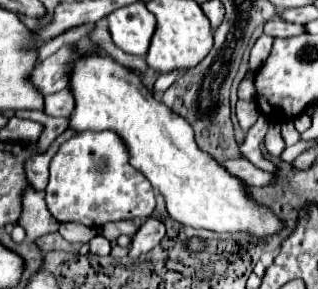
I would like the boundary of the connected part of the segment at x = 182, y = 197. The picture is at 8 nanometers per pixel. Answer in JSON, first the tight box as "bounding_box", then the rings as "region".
{"bounding_box":[69,53,283,237],"region":[[[91,53],[71,61],[69,77],[69,89],[75,99],[69,129],[115,131],[129,147],[131,165],[165,197],[167,211],[175,221],[217,233],[247,231],[255,237],[273,235],[283,227],[283,221],[267,207],[249,201],[245,185],[237,177],[229,175],[223,165],[197,147],[191,125],[179,113],[157,101],[131,69],[107,55]]]}

